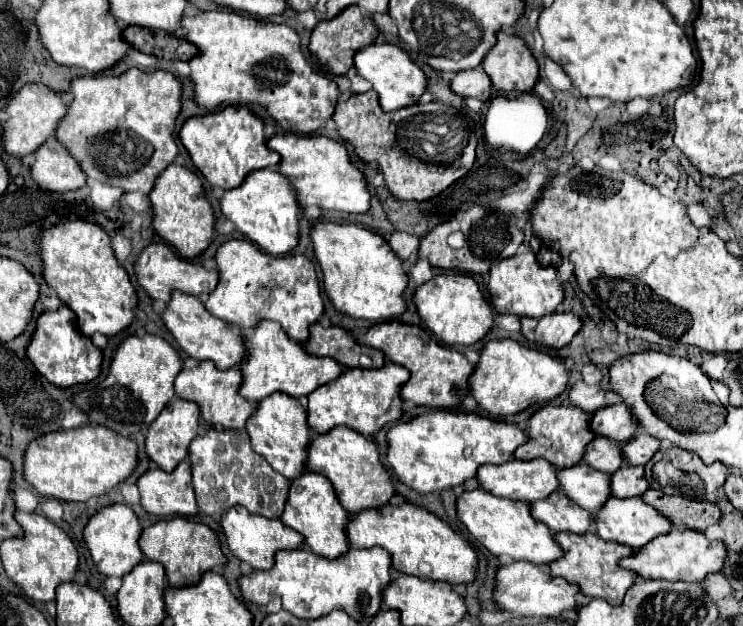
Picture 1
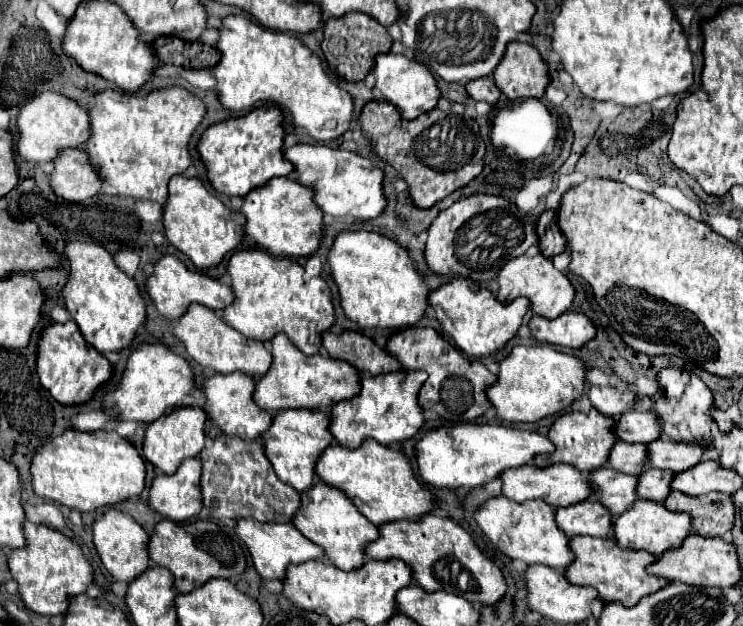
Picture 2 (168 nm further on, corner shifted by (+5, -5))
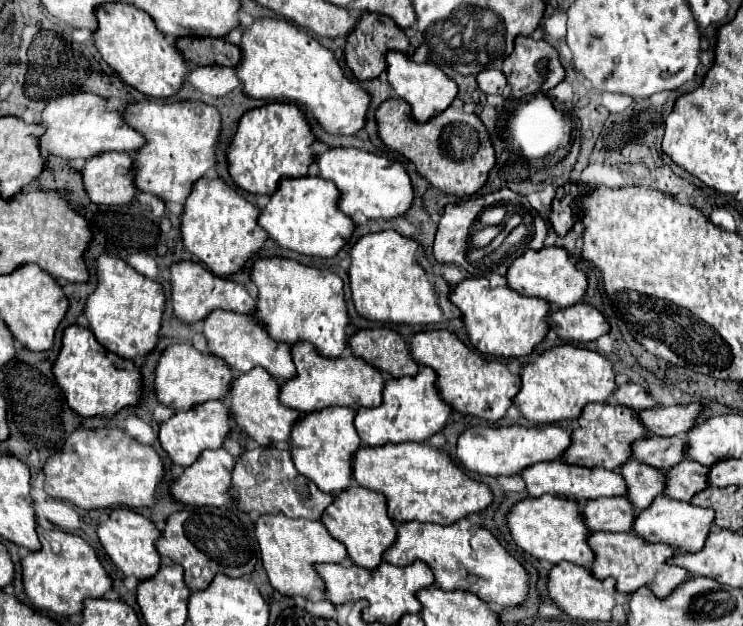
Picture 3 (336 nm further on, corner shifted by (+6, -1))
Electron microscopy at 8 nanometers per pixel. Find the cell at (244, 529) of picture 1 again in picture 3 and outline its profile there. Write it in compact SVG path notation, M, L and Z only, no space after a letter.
M260 516L256 522L256 538L258 538L260 550L262 550L262 564L264 564L268 578L270 578L270 584L282 596L288 596L288 598L308 598L308 594L312 590L324 592L324 582L320 580L314 566L320 562L342 562L348 558L344 544L338 542L336 538L332 538L328 534L326 526L316 520L290 520L286 516Z

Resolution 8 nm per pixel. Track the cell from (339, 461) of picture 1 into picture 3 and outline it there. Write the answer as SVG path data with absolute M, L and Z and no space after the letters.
M420 442L360 448L352 474L360 486L386 494L388 514L396 524L410 520L452 524L492 504L492 492L486 484L472 480L446 452Z

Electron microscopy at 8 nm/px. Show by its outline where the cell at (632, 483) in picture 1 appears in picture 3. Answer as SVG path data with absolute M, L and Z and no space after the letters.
M684 460L678 466L672 466L666 472L666 496L682 500L682 502L690 502L694 494L702 492L708 488L708 474L710 468L692 462L692 460Z

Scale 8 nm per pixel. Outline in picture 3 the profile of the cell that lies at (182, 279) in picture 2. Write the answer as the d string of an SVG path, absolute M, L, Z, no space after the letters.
M190 260L178 262L170 268L170 272L172 272L172 306L182 322L200 322L206 318L208 312L214 310L232 310L240 314L252 314L256 310L256 300L248 294L244 285L216 276L198 262Z

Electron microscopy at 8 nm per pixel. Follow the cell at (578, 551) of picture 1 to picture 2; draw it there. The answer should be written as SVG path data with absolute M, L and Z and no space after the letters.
M573 536L569 538L569 550L573 550L573 562L565 568L565 578L571 584L593 586L599 592L599 600L621 602L623 606L635 606L639 598L657 592L667 580L647 574L647 566L655 562L655 556L643 550L621 550L611 536L593 538L593 536Z

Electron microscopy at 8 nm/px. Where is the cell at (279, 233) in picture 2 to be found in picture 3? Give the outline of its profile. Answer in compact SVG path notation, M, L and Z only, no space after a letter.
M322 176L284 178L286 182L270 196L270 204L260 214L260 226L276 240L282 248L294 250L306 256L332 258L352 238L354 222L350 216L338 210L338 186Z

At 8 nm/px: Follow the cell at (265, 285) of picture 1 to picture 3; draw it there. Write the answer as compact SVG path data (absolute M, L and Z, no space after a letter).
M260 258L252 268L258 286L256 318L266 324L268 334L278 342L310 342L326 358L338 358L348 348L346 328L350 326L342 280L328 272L304 266L288 258Z

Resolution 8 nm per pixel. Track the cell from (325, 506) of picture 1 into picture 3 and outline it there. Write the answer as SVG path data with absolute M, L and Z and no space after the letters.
M352 486L340 492L324 512L322 522L336 540L344 542L352 562L362 568L378 568L384 560L384 552L394 546L398 534L394 520L386 512L386 496L362 486Z

